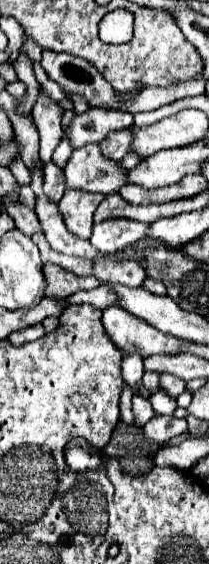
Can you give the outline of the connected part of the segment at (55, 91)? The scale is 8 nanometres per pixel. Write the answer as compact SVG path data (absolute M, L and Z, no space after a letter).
M33 63L33 70L35 75L37 75L37 79L39 79L39 83L41 83L41 89L43 89L51 99L61 101L61 99L65 99L65 97L67 97L67 95L61 91L61 87L59 87L57 83L53 83L53 81L47 77L47 73L45 73L39 65L35 65L35 63Z

